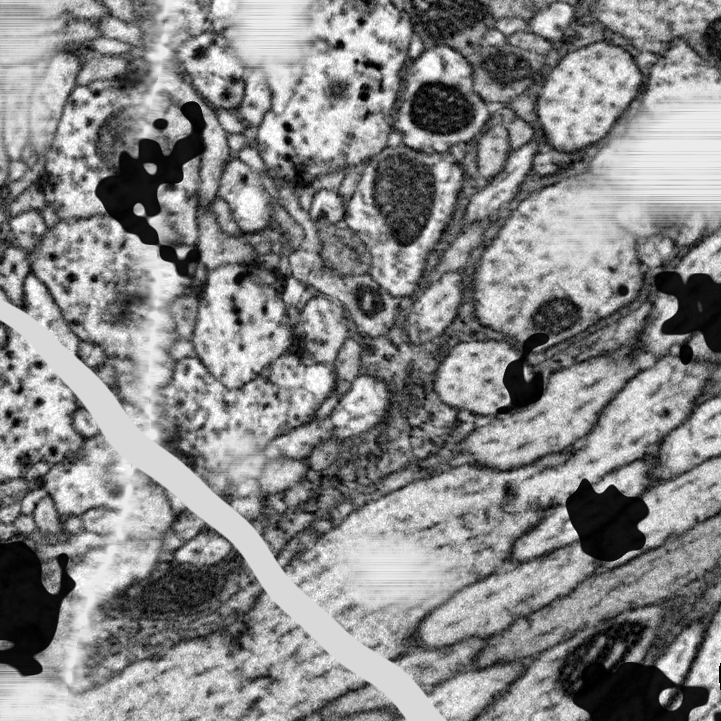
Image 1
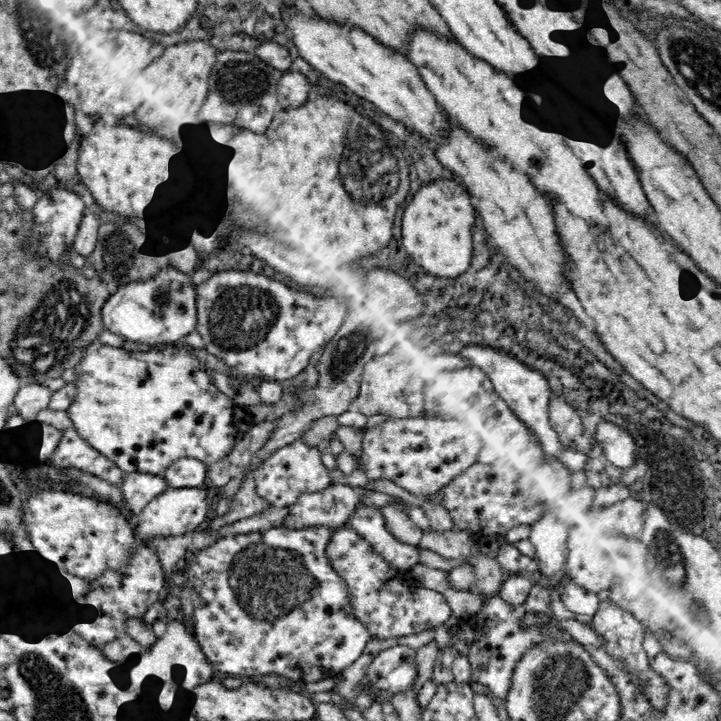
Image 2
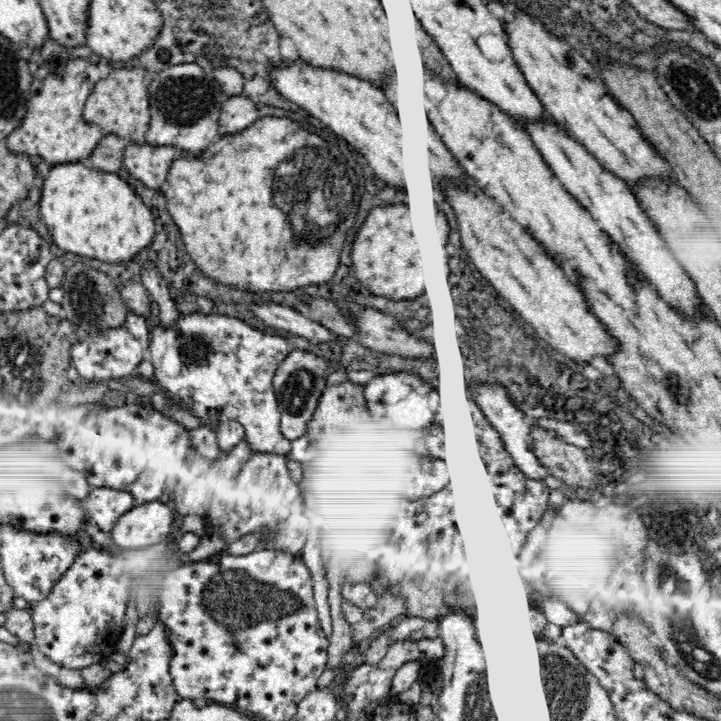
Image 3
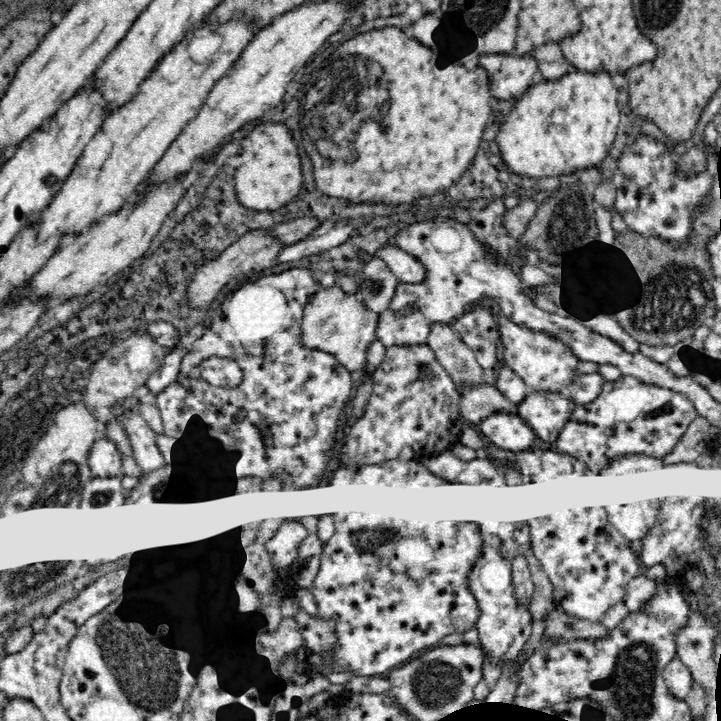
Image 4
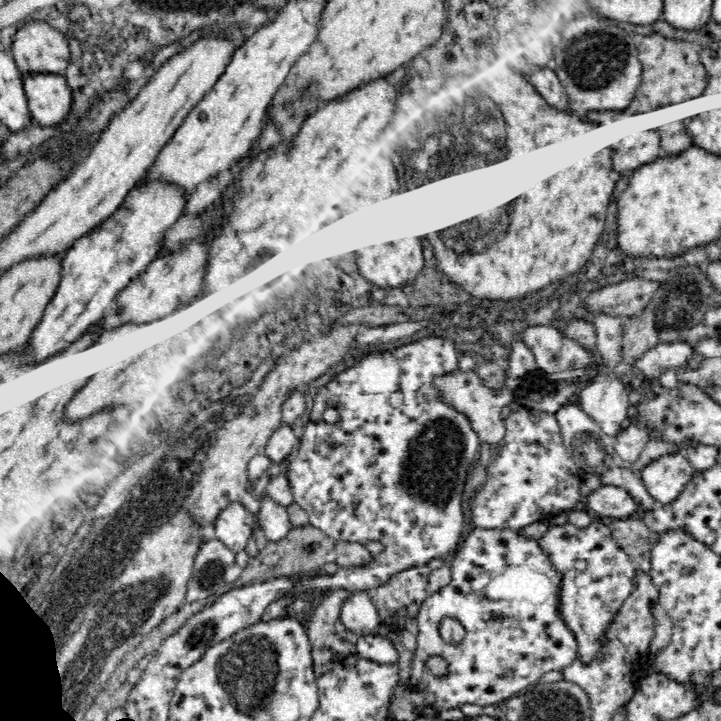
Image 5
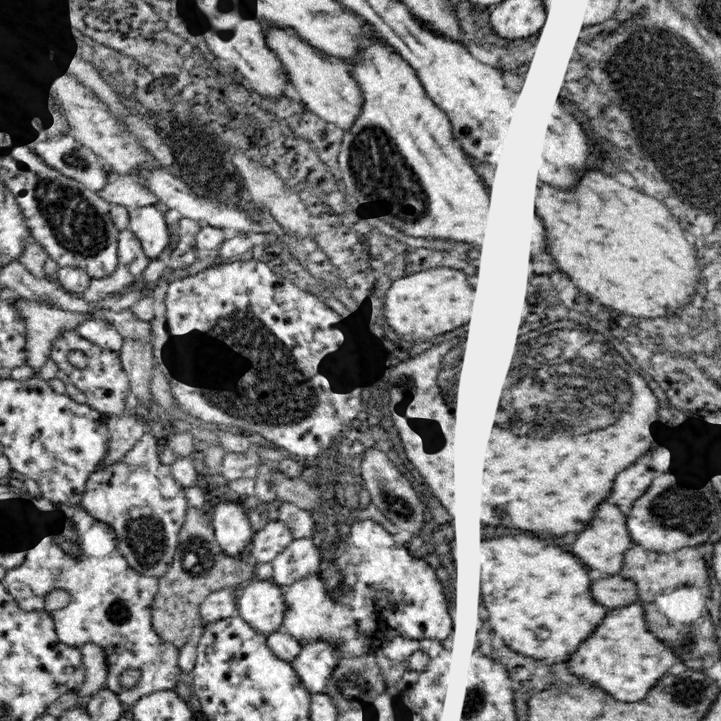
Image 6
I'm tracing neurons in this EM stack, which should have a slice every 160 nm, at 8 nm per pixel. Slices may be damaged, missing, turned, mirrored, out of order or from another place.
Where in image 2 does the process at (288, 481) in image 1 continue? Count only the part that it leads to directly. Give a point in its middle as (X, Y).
(561, 416)

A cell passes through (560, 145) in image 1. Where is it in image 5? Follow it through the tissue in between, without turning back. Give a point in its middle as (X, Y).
(680, 201)

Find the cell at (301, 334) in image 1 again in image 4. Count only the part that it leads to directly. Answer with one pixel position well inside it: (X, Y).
(331, 322)

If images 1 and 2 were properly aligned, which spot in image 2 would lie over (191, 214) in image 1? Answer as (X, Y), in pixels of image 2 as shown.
(312, 522)

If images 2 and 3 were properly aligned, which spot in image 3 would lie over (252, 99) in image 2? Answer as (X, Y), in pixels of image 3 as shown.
(197, 114)

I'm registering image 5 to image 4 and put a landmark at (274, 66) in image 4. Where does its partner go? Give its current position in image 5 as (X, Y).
(372, 104)

